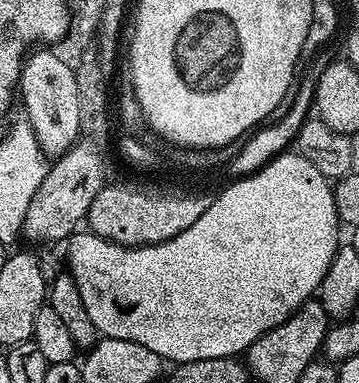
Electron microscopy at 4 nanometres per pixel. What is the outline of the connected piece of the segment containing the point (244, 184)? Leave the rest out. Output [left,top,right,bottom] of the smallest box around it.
[66,153,341,365]

